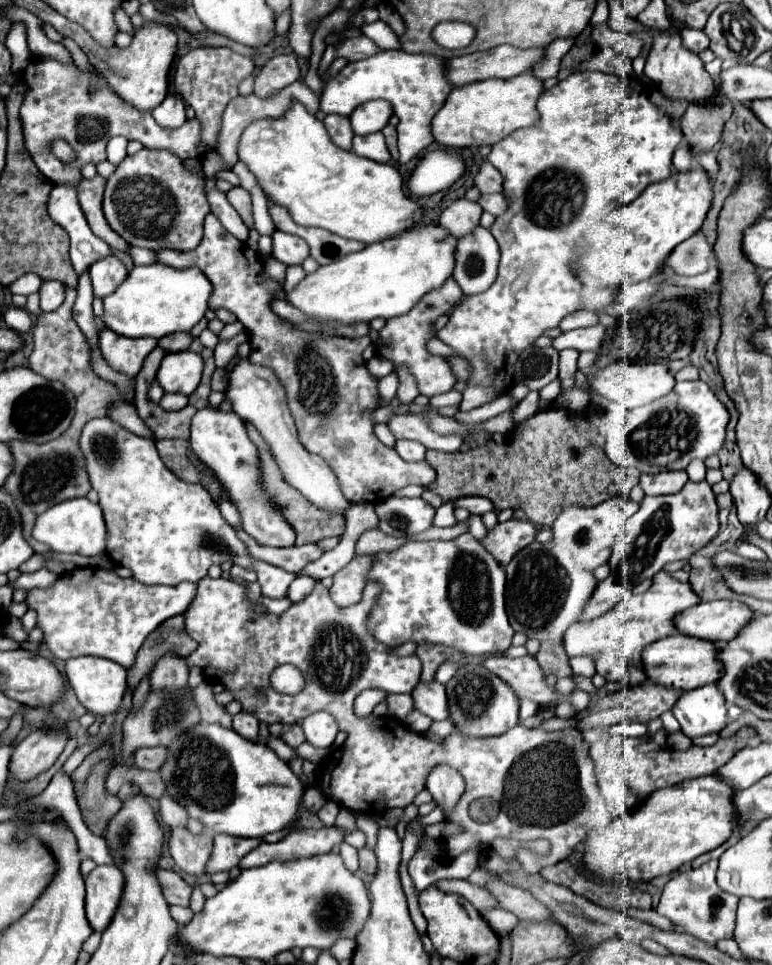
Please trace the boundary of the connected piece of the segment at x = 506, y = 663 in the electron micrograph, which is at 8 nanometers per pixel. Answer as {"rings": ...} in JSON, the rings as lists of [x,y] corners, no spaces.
{"rings":[[[490,656],[482,662],[482,666],[488,668],[498,678],[502,678],[520,700],[528,698],[538,706],[568,702],[578,714],[584,712],[590,702],[590,694],[582,690],[574,690],[570,694],[558,694],[554,686],[548,686],[544,680],[544,672],[534,656],[524,656],[524,658]]]}

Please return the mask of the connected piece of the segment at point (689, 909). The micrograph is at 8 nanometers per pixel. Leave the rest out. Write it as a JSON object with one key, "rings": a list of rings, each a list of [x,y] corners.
{"rings":[[[710,860],[700,868],[674,874],[674,878],[664,886],[662,898],[656,906],[658,914],[670,918],[676,924],[678,932],[694,934],[696,938],[702,938],[710,944],[716,944],[722,938],[734,938],[734,918],[738,904],[738,898],[720,890],[720,886],[714,882],[716,868],[718,860]]]}

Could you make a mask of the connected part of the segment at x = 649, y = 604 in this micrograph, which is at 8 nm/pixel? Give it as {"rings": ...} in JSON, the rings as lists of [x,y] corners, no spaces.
{"rings":[[[660,570],[654,576],[654,582],[648,592],[638,596],[628,596],[616,604],[606,614],[572,624],[564,634],[564,648],[568,656],[592,656],[596,662],[598,674],[608,682],[618,682],[622,686],[638,686],[648,680],[642,666],[642,650],[676,630],[674,618],[690,606],[700,604],[700,598],[692,590],[690,582],[678,582],[670,578],[668,572]]]}

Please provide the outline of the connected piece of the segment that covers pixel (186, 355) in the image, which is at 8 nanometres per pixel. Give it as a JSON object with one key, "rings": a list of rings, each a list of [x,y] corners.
{"rings":[[[186,350],[176,354],[166,354],[162,358],[156,380],[164,388],[164,392],[178,392],[190,396],[200,384],[204,370],[204,360],[200,354]]]}

